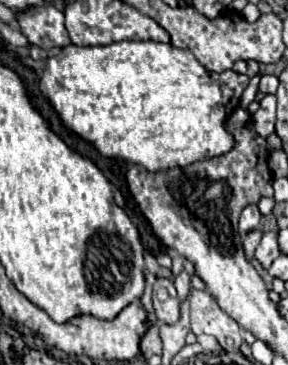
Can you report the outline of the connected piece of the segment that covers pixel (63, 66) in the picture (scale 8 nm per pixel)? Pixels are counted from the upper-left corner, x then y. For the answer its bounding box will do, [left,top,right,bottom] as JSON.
[40,41,250,171]

